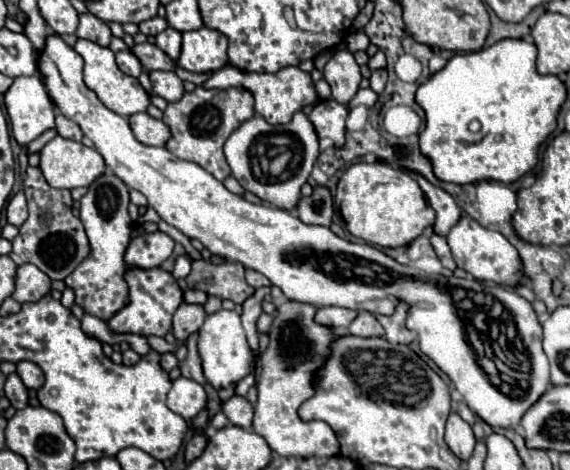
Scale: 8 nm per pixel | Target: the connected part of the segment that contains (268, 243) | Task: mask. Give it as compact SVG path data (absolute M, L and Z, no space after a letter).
M49 34L49 36L45 38L45 48L43 48L41 52L37 52L37 72L39 72L41 80L43 80L43 86L45 86L47 94L49 94L49 98L51 98L51 102L57 106L57 110L59 110L63 116L67 116L67 118L71 118L75 124L79 124L79 128L83 130L83 134L85 134L87 138L93 140L95 150L103 156L107 168L111 168L111 172L113 172L115 176L119 176L129 188L139 190L139 192L147 198L149 206L151 206L167 224L175 226L177 230L181 230L181 232L183 232L185 236L189 236L189 238L197 238L211 254L225 256L227 260L235 260L235 262L243 264L245 268L251 268L251 270L257 270L257 272L265 274L265 276L271 280L271 284L273 284L273 286L279 286L289 300L305 302L305 304L311 304L311 306L315 306L315 308L321 308L321 306L343 306L343 308L351 308L351 310L357 310L357 312L367 310L367 312L373 312L373 314L391 316L393 310L397 308L397 304L399 304L399 302L405 302L405 304L409 306L409 310L407 310L407 326L409 326L409 328L415 328L415 332L417 332L417 336L419 336L419 348L421 348L421 352L427 354L427 356L449 376L449 380L455 384L455 388L463 394L467 406L469 406L483 422L487 422L489 426L493 426L493 428L511 428L511 426L519 424L521 418L523 418L523 414L525 414L525 412L545 394L545 390L551 386L551 382L549 382L549 360L547 360L547 356L545 356L545 352L543 352L543 346L541 346L541 340L543 340L541 324L539 324L539 320L537 320L537 314L535 314L531 302L527 302L527 300L525 300L523 296L519 296L517 292L507 290L507 288L501 288L501 286L497 286L497 284L491 284L491 286L489 286L489 284L483 284L483 282L479 282L479 280L475 280L475 278L471 278L471 276L467 276L467 278L455 278L455 276L445 278L445 276L441 276L441 274L427 274L427 272L415 268L413 264L399 264L397 260L393 260L393 258L387 256L383 250L379 250L379 248L375 248L375 246L371 246L371 244L357 244L357 242L349 242L349 240L345 240L345 238L339 238L339 236L333 234L327 226L305 224L305 222L301 222L295 214L289 214L287 210L281 210L281 208L271 208L271 206L267 206L267 204L251 204L251 202L247 202L243 196L237 196L237 194L229 192L229 190L223 186L223 182L219 182L215 176L211 176L211 174L209 174L207 170L203 170L201 166L197 166L197 164L193 164L193 162L187 162L187 160L177 160L177 156L173 156L167 148L155 148L155 146L145 146L145 144L141 144L141 142L133 136L127 118L115 114L113 110L109 110L109 108L95 96L95 92L91 92L91 90L85 86L85 82L83 82L83 58L81 58L61 36L57 36L57 34Z

